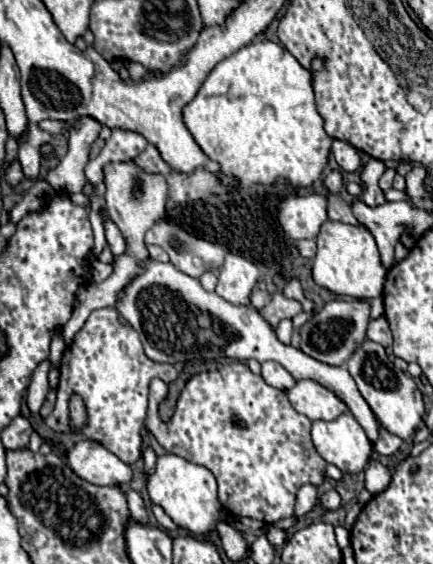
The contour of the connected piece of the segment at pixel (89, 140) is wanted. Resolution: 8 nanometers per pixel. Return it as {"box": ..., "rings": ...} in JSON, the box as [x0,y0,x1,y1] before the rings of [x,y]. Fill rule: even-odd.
{"box":[46,119,100,193],"rings":[[[80,119],[70,129],[70,147],[68,153],[58,161],[56,167],[48,169],[46,181],[56,191],[68,191],[68,193],[80,193],[80,187],[84,187],[84,165],[88,163],[90,145],[98,139],[100,123],[94,119]]]}

